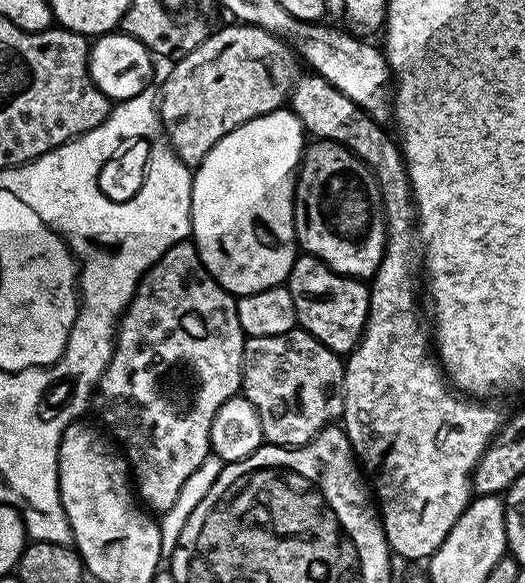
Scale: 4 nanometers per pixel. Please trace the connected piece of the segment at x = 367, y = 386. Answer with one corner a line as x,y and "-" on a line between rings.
302,74
294,82
293,90
287,100
288,106
297,114
299,121
305,126
306,132
314,140
330,139
331,142
338,143
341,147
346,147
352,155
359,157
359,161
363,161
363,165
367,165
367,169
371,169
371,173
381,190
381,204
385,210
385,226
387,228
385,252
379,261
379,269
369,283
369,308
367,309
365,328
361,334
361,340
357,342
357,347
354,351
349,352
347,358
344,360
345,376
343,377
343,389
345,390
345,410
343,412
343,418
345,418
345,423
343,422
343,430
345,436
349,438
349,444
353,446
353,454
357,456
358,464
363,468
364,474
367,476
368,482
375,492
375,502
379,508
381,517
381,528
385,531
385,539
389,543
390,552
394,556
402,555
405,559
421,559
421,561
425,561
428,560
430,555
434,555
437,552
439,545
443,545
447,533
451,533
455,521
459,521
459,517
465,512
465,508
469,506
471,496
474,494
473,471
477,468
477,462
483,457
483,453
489,448
490,443
492,443
493,436
501,430
503,415
500,415
492,407
494,405
492,402
478,401
476,398
466,397
456,390
451,389
451,384
445,372
442,371
434,348
431,346
430,332
427,330
426,324
425,327
421,324
421,307
417,304
417,291
419,295
419,231
415,226
417,221
417,206
413,203
413,190
409,184
409,174
405,168
405,157
401,154
398,140
394,136
392,139
381,128
384,126
378,120
368,115
359,105
355,105
355,101
351,101
351,97
339,93
339,89
335,89
335,85
328,83
319,74
308,74

